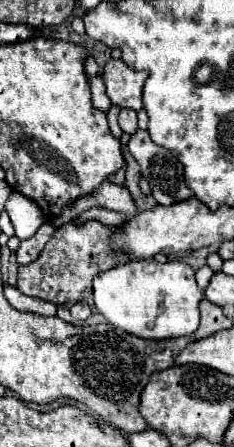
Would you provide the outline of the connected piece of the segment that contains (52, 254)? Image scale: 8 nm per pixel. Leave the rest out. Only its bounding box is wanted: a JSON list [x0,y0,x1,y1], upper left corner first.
[18,221,130,305]

